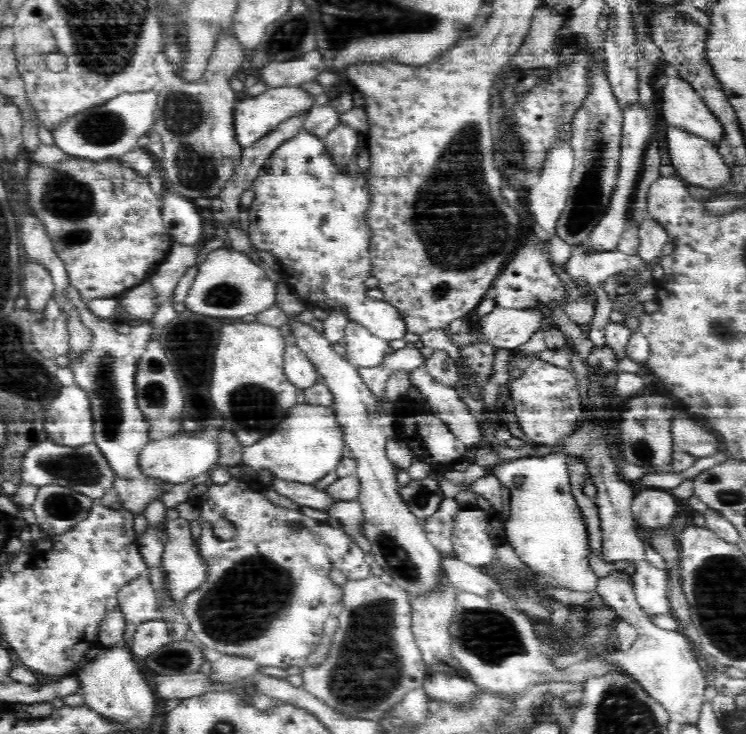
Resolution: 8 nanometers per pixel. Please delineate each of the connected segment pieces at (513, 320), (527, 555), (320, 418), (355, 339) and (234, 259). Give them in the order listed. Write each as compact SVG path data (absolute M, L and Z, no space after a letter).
M496 304L489 314L481 318L481 330L489 338L489 342L512 351L530 340L532 334L542 326L542 320L546 320L546 314L536 306L517 309Z
M546 456L544 458L516 457L515 459L512 459L511 461L504 463L503 465L500 465L493 472L493 474L501 482L501 485L506 486L506 488L508 488L508 490L510 491L510 514L504 525L507 535L506 539L509 542L509 544L511 544L515 548L515 551L517 552L517 555L520 557L520 560L524 562L524 564L526 564L529 568L533 569L533 572L535 572L536 575L540 576L536 579L536 581L541 582L542 584L555 585L556 587L564 586L564 588L570 590L578 590L578 592L588 592L588 590L596 590L597 582L599 581L599 579L593 573L588 563L588 534L586 531L584 519L582 518L582 513L580 512L580 508L578 507L578 504L576 503L574 495L571 491L571 482L569 477L569 471L567 470L567 462L568 459L564 456Z
M298 404L289 410L287 417L278 425L272 434L265 436L258 443L243 447L240 465L250 466L255 471L267 470L278 479L296 481L302 484L316 484L326 474L334 471L343 458L344 443L333 411L330 407L319 405Z
M358 323L346 325L341 343L346 349L346 358L356 369L370 368L384 362L388 341L381 341L372 336L368 330Z
M220 247L207 254L199 264L190 289L184 300L185 308L196 314L204 314L212 317L242 318L246 314L256 314L274 305L274 283L266 277L264 269L259 261L254 261L244 253Z

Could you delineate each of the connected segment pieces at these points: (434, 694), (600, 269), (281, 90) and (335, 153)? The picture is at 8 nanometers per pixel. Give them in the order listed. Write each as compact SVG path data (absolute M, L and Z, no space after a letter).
M428 670L422 682L422 688L427 696L432 698L462 702L462 700L468 700L476 692L476 683L467 675L460 677L440 673L437 670Z
M582 245L572 247L572 256L564 269L569 276L585 276L594 288L598 287L608 276L621 274L633 269L643 268L645 262L636 252L626 254L621 250L588 253L582 255Z
M300 84L268 88L257 96L248 96L238 101L235 108L235 133L239 143L244 147L254 144L259 138L270 134L280 123L304 116L314 102L316 102L314 96Z
M339 120L338 124L328 130L325 145L337 164L346 164L346 160L355 154L358 146L358 131L353 126Z

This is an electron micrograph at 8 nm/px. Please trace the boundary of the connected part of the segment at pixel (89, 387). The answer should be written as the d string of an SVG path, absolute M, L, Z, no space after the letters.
M70 287L69 299L75 302L83 323L90 329L90 342L84 350L70 353L69 366L74 374L74 386L78 386L88 398L93 419L93 443L109 463L112 471L124 478L140 477L138 456L149 441L149 425L138 407L136 375L141 356L151 341L154 328L150 323L131 326L128 334L118 332L113 320L103 320L91 313L80 301L74 287Z

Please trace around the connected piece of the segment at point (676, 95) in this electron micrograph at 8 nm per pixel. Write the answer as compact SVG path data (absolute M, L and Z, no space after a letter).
M668 77L661 85L661 116L668 126L686 131L717 147L724 138L723 124L690 83L680 77Z

